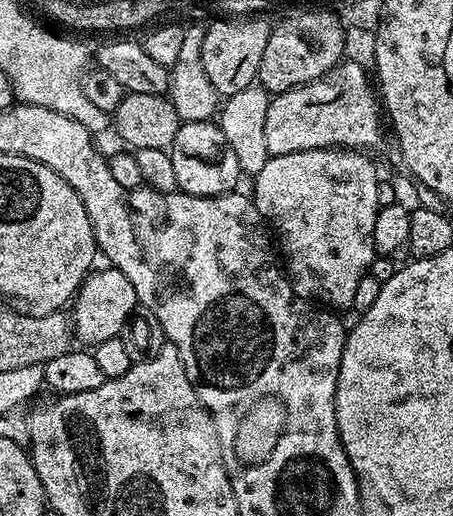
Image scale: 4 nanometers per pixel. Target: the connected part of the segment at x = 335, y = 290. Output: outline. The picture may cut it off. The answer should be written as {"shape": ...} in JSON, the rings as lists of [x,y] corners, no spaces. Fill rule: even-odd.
{"shape":[[[321,149],[277,155],[270,157],[254,176],[256,208],[265,224],[275,234],[276,231],[280,234],[278,247],[282,252],[282,263],[294,293],[301,299],[328,309],[352,307],[358,281],[362,281],[362,277],[369,274],[372,260],[377,258],[374,217],[381,208],[378,201],[378,185],[381,180],[376,176],[375,165],[364,155],[367,154],[360,149]]]}

